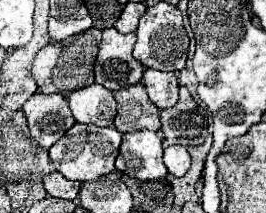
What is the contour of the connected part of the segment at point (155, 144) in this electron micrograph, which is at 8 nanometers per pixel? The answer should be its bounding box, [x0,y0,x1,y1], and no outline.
[116,130,168,180]

